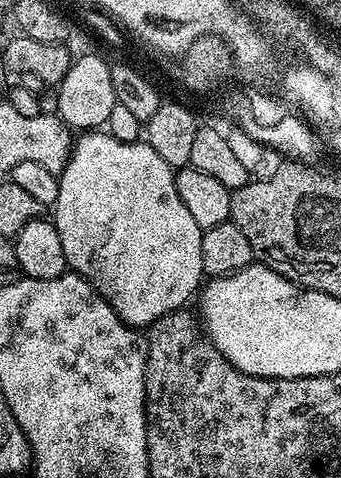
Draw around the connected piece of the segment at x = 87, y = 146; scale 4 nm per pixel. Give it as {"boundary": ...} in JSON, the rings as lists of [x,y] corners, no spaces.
{"boundary":[[[87,130],[73,140],[70,157],[66,160],[66,167],[62,170],[61,175],[57,176],[58,196],[55,197],[52,204],[52,210],[54,210],[52,222],[56,233],[60,235],[60,246],[64,249],[67,268],[73,274],[80,275],[86,279],[94,287],[95,291],[102,296],[102,300],[121,317],[122,322],[135,329],[146,329],[160,317],[183,308],[180,306],[185,303],[186,297],[194,289],[196,291],[199,288],[200,282],[198,283],[198,281],[201,277],[204,277],[202,254],[200,253],[203,228],[199,227],[196,217],[192,217],[192,213],[188,213],[188,209],[180,201],[180,197],[174,188],[172,168],[162,160],[160,153],[156,153],[156,149],[152,149],[144,141],[125,143],[105,130],[102,130],[103,132],[98,130]]]}

